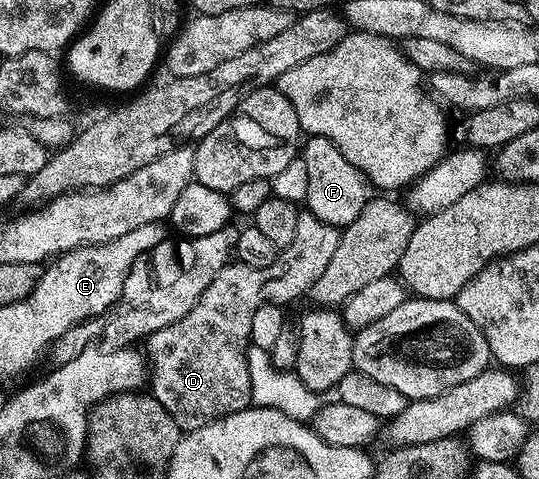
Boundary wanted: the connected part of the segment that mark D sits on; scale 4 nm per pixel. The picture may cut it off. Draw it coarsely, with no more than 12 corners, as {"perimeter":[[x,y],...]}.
{"perimeter":[[301,210],[273,263],[229,262],[148,336],[151,396],[181,432],[253,402],[269,297],[307,293],[341,228]]}

